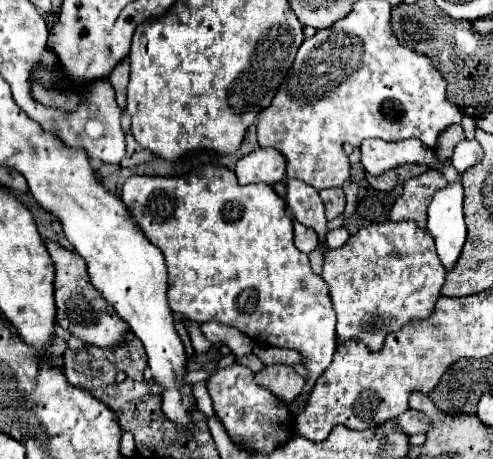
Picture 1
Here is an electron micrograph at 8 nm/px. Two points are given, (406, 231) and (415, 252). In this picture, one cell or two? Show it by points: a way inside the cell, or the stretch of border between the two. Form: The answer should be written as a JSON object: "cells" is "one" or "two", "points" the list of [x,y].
{"cells":"one","points":[[409,242]]}

